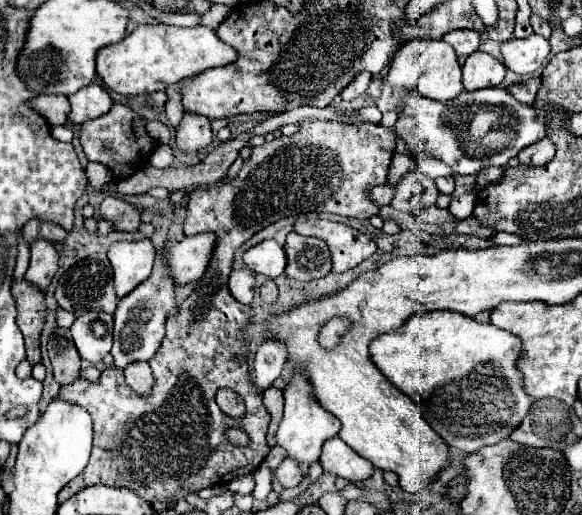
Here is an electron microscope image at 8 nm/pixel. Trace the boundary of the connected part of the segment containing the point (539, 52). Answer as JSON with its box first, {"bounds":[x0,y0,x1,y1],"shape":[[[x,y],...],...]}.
{"bounds":[502,34,550,74],"shape":[[[532,34],[522,40],[512,38],[502,44],[504,66],[516,74],[536,72],[544,64],[548,54],[550,54],[550,44],[538,34]]]}

